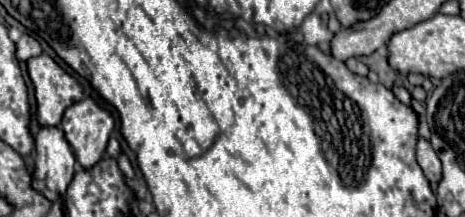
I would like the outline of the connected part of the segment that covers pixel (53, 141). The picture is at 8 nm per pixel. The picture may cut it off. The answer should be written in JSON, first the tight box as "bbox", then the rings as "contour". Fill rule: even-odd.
{"bbox":[33,127,75,201],"contour":[[[41,127],[35,135],[33,189],[49,201],[63,201],[63,193],[75,175],[75,155],[59,127]]]}

